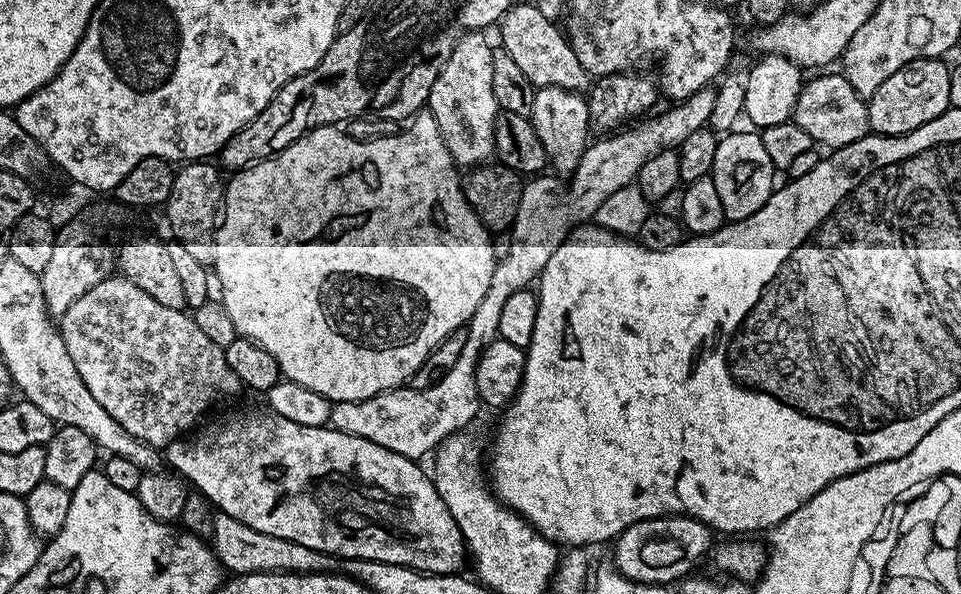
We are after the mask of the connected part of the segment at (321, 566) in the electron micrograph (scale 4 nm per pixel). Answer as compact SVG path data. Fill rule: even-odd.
M219 511L214 514L213 532L210 537L210 546L219 559L223 569L230 570L233 575L246 573L288 572L308 575L318 572L332 572L337 559L325 552L311 550L310 547L301 546L298 542L290 539L277 538L272 534L263 534L262 531L254 530L231 518L225 512Z

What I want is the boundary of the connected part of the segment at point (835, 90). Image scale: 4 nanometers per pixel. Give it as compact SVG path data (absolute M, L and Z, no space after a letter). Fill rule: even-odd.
M828 74L813 75L816 77L803 85L797 96L794 122L802 130L806 130L806 134L810 134L817 145L825 144L825 149L835 150L869 135L868 105L865 97L856 93L854 86L850 86L843 74L824 75Z

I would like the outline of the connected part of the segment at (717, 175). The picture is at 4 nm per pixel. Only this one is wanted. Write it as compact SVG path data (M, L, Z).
M732 130L718 139L718 154L714 154L711 178L718 198L722 198L722 210L729 221L745 220L757 212L773 194L772 159L762 146L762 138L755 131Z

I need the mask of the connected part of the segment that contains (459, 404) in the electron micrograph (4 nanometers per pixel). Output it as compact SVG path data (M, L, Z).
M715 87L703 88L687 100L673 103L669 112L664 112L645 124L637 123L627 127L630 129L626 132L620 130L600 138L597 144L596 141L589 143L578 166L570 173L572 181L568 188L560 189L555 175L540 174L529 179L532 181L529 184L527 181L520 189L518 214L507 237L508 253L499 257L494 278L490 278L490 290L486 290L486 298L478 302L478 310L474 310L474 314L468 319L466 346L462 346L462 355L458 362L454 362L450 374L446 374L446 378L426 390L401 386L391 388L374 398L333 403L331 427L358 438L370 438L370 442L378 442L378 446L415 460L422 459L427 453L429 455L446 437L467 429L470 426L468 424L482 411L476 381L476 363L482 350L498 337L498 321L502 319L502 306L506 306L506 298L529 287L573 228L591 221L598 206L602 206L602 202L606 202L606 198L610 198L614 190L622 190L633 183L638 170L642 170L642 166L646 166L646 162L650 162L654 154L679 149L681 142L694 134L694 130L705 127L712 119L715 97Z

